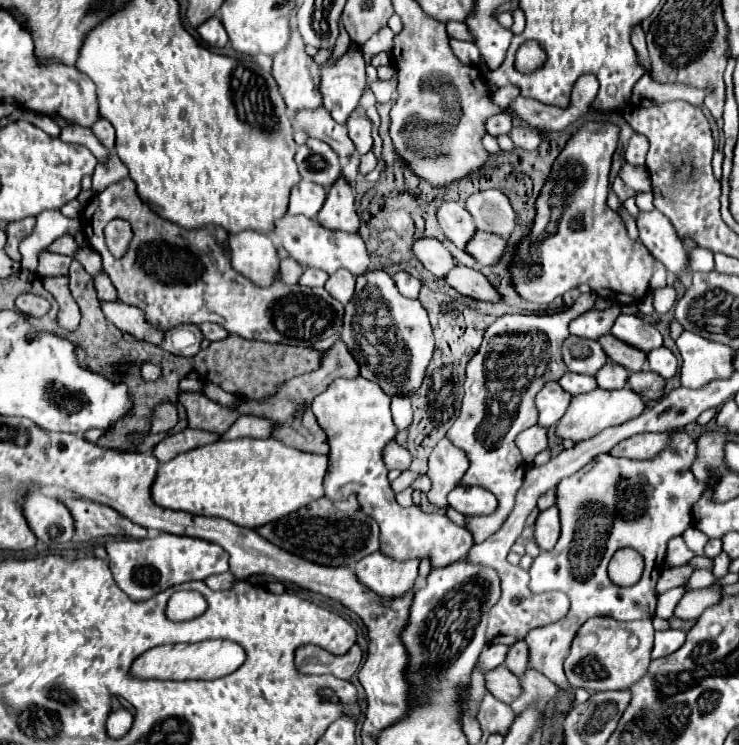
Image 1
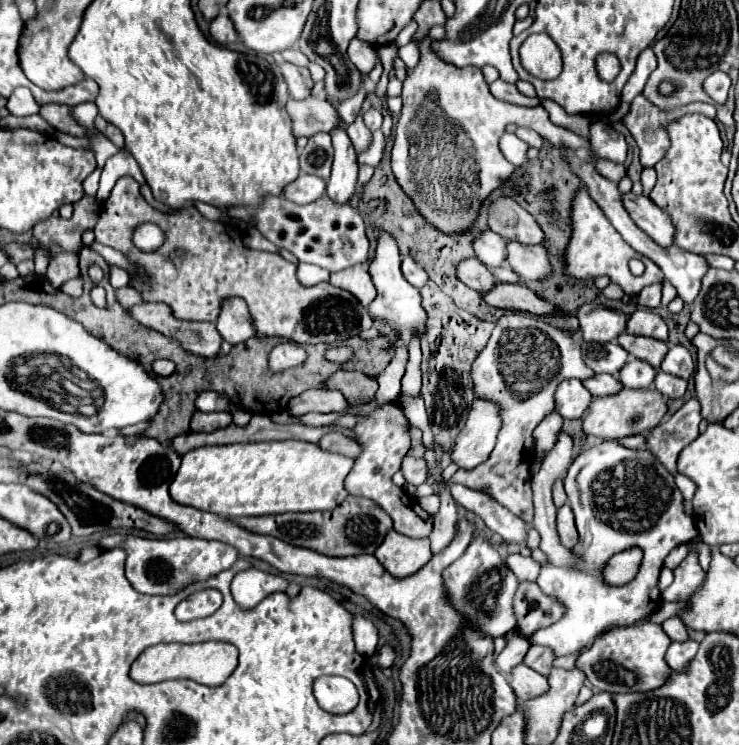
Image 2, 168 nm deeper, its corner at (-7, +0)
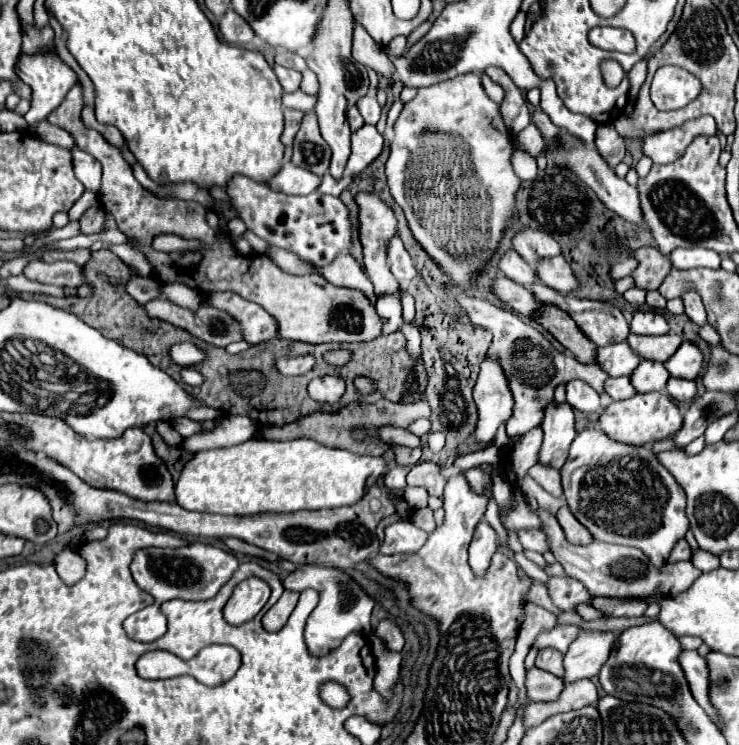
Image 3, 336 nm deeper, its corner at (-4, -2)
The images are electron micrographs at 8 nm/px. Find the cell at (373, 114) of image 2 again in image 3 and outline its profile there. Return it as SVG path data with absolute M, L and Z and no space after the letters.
M363 96L359 102L357 102L357 108L365 120L365 124L377 124L379 122L379 116L381 116L381 106L377 104L377 98L375 96Z

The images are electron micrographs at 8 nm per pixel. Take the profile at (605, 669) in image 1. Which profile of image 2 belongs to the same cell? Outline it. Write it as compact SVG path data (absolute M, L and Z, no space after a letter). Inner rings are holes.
M638 622L636 626L628 628L612 628L604 634L600 634L588 648L584 648L576 660L576 668L586 674L586 680L596 690L606 692L648 692L656 686L664 684L664 678L668 678L668 664L664 662L666 648L670 644L670 638L664 634L660 624L654 622ZM626 676L634 676L636 680L632 684L626 684Z

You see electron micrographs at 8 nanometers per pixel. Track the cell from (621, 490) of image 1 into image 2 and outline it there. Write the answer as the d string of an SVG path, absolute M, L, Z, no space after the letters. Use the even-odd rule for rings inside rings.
M604 440L584 450L574 460L564 478L564 486L580 534L578 544L572 548L578 564L562 568L542 564L536 584L540 586L540 590L560 598L560 602L564 602L566 606L566 614L564 618L560 618L560 622L538 630L530 638L532 644L548 646L554 656L576 654L584 650L602 630L610 626L632 626L656 612L662 604L658 576L664 558L672 548L698 536L694 520L684 512L684 496L676 488L672 474L664 470L664 466L660 466L660 462L656 462L656 458L652 458L652 454L648 454L646 450L638 452L624 448L614 440ZM596 462L610 462L614 480L602 480L608 476L600 474L602 470L592 470ZM584 466L590 466L588 480L580 480L578 476ZM628 546L640 546L644 550L640 572L626 586L610 586L608 582L604 582L602 570L616 552Z

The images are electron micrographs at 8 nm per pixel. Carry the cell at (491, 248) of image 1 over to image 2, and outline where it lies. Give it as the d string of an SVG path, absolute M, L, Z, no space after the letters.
M506 242L506 264L522 278L522 280L540 280L550 272L550 264L546 258L546 250L540 244L520 244L520 242Z

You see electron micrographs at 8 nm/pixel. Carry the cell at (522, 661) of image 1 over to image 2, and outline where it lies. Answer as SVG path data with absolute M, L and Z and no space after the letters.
M530 646L530 650L524 656L524 664L530 666L532 670L536 670L542 676L548 676L550 674L552 660L554 660L552 650L548 650L544 646Z

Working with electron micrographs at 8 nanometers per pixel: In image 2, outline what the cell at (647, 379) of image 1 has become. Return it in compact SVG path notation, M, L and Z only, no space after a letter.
M658 370L656 378L654 378L654 386L664 398L680 398L686 390L686 384L688 384L686 380L672 376L672 374L666 374L662 370Z

